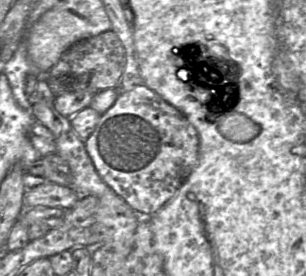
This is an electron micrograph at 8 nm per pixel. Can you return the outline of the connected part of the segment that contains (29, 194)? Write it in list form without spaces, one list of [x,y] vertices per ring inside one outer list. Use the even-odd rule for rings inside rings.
[[[45,183],[26,189],[23,200],[25,209],[50,207],[68,210],[75,205],[79,197],[69,186]]]

